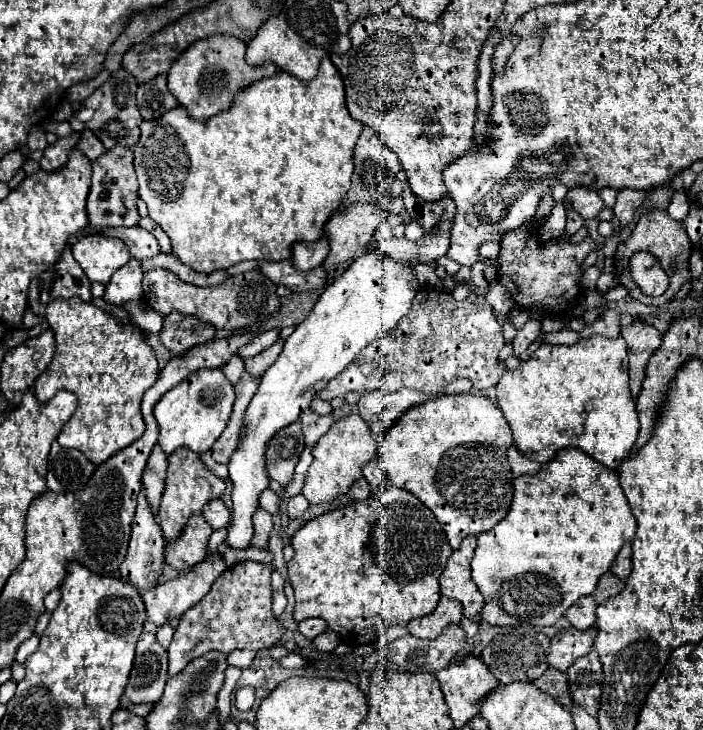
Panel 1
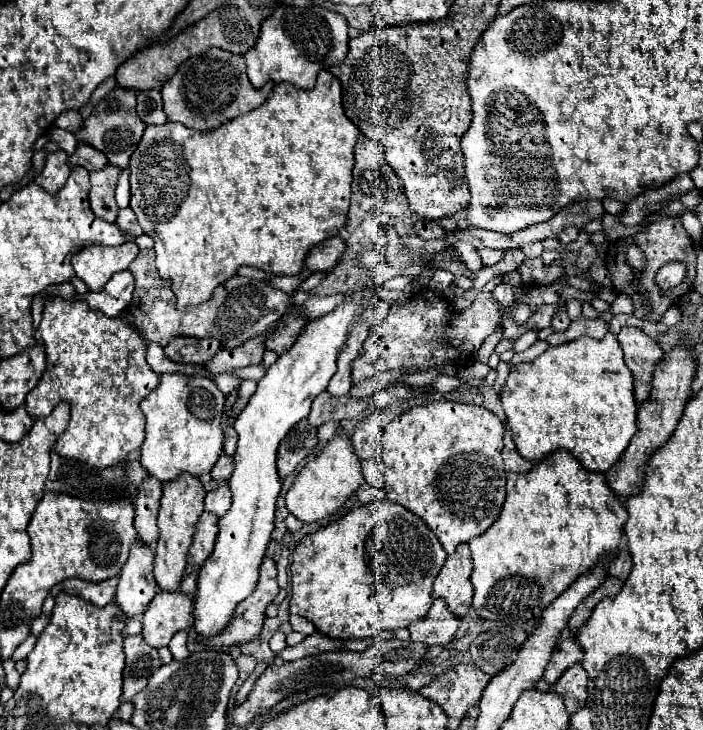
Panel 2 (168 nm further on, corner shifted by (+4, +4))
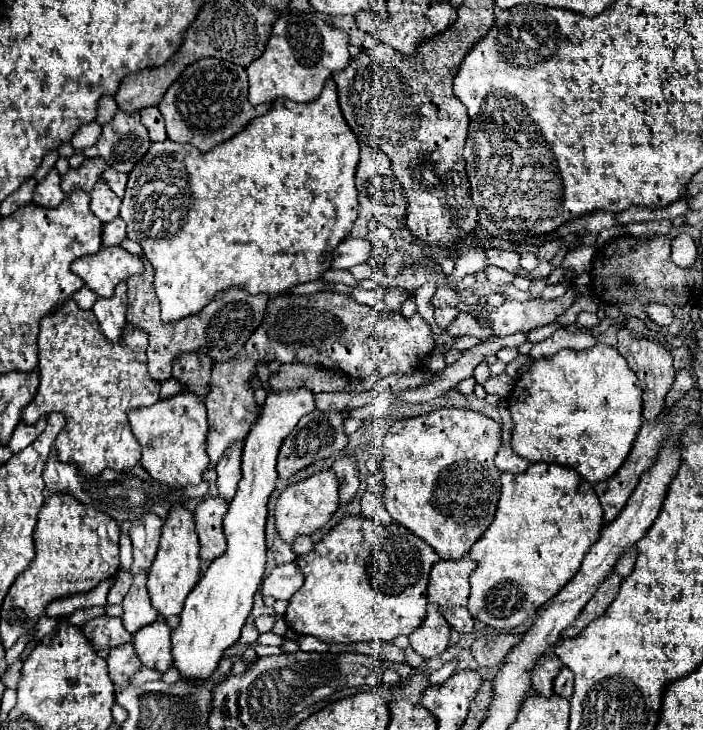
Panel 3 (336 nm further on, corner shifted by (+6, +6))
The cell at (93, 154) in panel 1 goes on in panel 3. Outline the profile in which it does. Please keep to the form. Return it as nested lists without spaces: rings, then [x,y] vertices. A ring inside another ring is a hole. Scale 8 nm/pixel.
[[[85,159],[85,163],[79,169],[69,169],[62,176],[61,188],[65,191],[65,195],[69,195],[75,187],[83,189],[83,191],[91,191],[93,185],[99,181],[101,171],[105,171],[107,163],[103,159]]]

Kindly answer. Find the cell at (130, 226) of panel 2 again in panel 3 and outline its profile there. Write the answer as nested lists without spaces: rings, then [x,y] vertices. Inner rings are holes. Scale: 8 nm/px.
[[[117,217],[113,223],[103,225],[101,237],[103,246],[119,246],[119,243],[127,237],[127,231],[125,231],[125,221],[123,221],[121,217]]]

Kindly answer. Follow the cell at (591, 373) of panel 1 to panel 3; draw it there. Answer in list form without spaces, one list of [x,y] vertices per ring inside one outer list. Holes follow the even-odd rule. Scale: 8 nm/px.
[[[597,343],[591,349],[579,353],[565,349],[547,361],[533,361],[529,371],[519,379],[517,391],[509,401],[509,411],[515,421],[511,447],[519,457],[531,463],[545,461],[569,467],[579,477],[595,485],[609,479],[613,471],[617,471],[625,463],[633,441],[643,425],[641,409],[643,401],[639,379],[627,367],[627,361],[619,355],[615,347]]]

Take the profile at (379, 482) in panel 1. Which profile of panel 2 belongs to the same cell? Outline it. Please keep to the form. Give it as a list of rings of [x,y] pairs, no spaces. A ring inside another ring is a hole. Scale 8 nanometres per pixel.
[[[379,457],[361,461],[361,469],[363,469],[365,481],[367,481],[371,487],[383,489],[383,463],[381,463]]]

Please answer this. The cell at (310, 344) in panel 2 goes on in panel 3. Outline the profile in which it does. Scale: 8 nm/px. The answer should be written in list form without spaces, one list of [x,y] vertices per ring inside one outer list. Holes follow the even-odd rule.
[[[275,391],[267,395],[257,423],[245,437],[241,465],[243,479],[239,481],[237,495],[229,503],[229,511],[223,519],[227,551],[201,575],[201,581],[185,599],[179,627],[171,631],[173,667],[185,681],[207,681],[223,659],[225,649],[237,645],[241,637],[241,627],[253,609],[253,595],[259,589],[265,571],[265,519],[267,501],[277,481],[277,453],[283,439],[295,429],[297,421],[311,411],[315,411],[315,395],[311,391]]]

